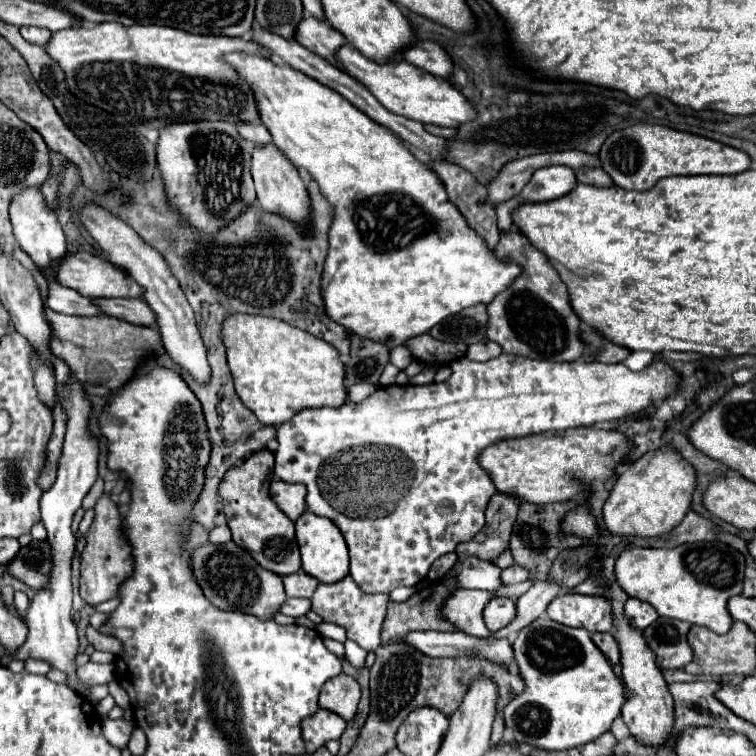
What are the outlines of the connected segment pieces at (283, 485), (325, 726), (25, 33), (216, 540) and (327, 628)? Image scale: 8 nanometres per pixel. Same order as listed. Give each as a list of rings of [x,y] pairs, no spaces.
[[[277,478],[271,480],[269,486],[269,496],[291,520],[297,520],[297,516],[305,512],[305,494],[307,490],[303,484],[291,484]]]
[[[317,710],[313,716],[305,718],[301,722],[303,740],[307,746],[307,752],[315,752],[321,748],[327,740],[339,740],[339,736],[345,730],[345,720],[329,710]]]
[[[25,26],[21,28],[21,36],[31,42],[31,44],[37,44],[37,46],[47,46],[47,42],[51,40],[51,32],[45,30],[45,28],[35,28],[35,26]]]
[[[215,526],[211,532],[209,532],[209,542],[213,544],[225,544],[231,540],[231,530],[229,526]]]
[[[321,622],[315,626],[315,630],[321,634],[323,638],[331,638],[337,642],[345,642],[347,640],[347,632],[343,626],[337,624],[329,624],[329,622]]]

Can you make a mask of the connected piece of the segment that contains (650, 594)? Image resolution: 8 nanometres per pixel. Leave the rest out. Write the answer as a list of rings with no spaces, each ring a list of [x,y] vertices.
[[[715,540],[715,542],[685,542],[675,548],[629,548],[621,552],[615,562],[615,580],[631,596],[643,602],[649,602],[659,616],[679,618],[689,624],[705,626],[717,634],[729,632],[733,618],[727,612],[727,600],[735,594],[741,594],[745,558],[739,550]]]

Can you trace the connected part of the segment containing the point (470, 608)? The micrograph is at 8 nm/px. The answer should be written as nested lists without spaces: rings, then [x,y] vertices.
[[[459,590],[453,598],[443,608],[443,616],[455,624],[459,630],[465,634],[473,634],[479,638],[491,636],[487,626],[485,626],[482,612],[485,604],[491,600],[489,592],[481,590]]]

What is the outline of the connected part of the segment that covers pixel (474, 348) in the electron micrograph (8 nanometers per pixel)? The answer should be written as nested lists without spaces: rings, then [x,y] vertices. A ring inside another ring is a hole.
[[[486,339],[485,341],[472,344],[468,347],[466,357],[477,362],[486,362],[502,354],[502,349],[496,342]]]

